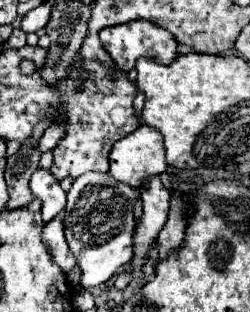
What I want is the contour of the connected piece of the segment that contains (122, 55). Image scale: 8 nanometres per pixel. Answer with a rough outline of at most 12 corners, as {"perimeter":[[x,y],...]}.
{"perimeter":[[150,21],[106,27],[102,47],[118,69],[140,57],[168,65],[174,35]]}

